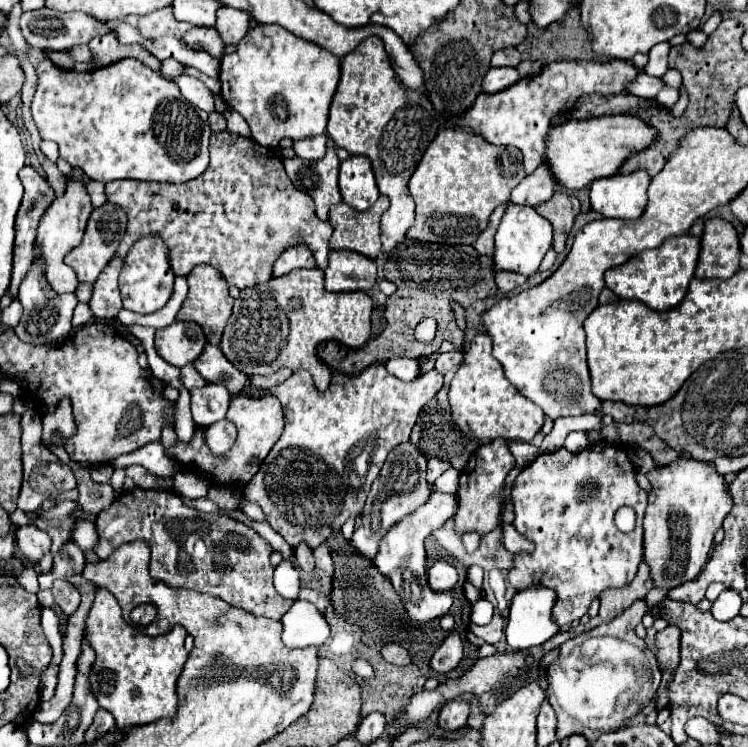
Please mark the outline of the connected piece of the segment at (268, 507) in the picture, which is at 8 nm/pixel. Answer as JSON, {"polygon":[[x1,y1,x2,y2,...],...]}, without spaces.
{"polygon":[[382,363,366,367,358,375,332,373,332,383,326,391,318,391,312,375,306,369,298,369,290,379,270,389,284,407,284,433,272,447,258,473,240,485,246,501,258,503,266,513,268,523,278,531,292,547,306,543,308,547,318,547,334,531,340,531,346,519,356,519,362,515,368,491,378,477,388,453,410,439,410,431,418,419,422,407,442,389,444,377,432,369,418,375,414,381,400,381,384,369]]}

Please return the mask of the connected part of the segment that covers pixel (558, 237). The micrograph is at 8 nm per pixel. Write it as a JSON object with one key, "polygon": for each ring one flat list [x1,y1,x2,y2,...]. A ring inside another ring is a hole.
{"polygon":[[556,193,550,201,540,203,536,207,536,211,542,213,552,223,552,227,554,227,552,247,556,249,556,253,562,253,564,245,566,245,566,237,574,225,574,219,580,213,580,201,572,195]]}

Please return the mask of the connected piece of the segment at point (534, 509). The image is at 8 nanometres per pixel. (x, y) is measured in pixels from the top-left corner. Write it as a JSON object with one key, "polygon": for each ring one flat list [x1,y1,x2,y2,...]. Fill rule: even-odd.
{"polygon":[[598,441,588,445,580,453,566,451,564,447,552,453,542,453,534,463,530,463,516,477,512,485,512,505,516,531,534,543,532,553,516,553,514,565,508,569,508,581,514,589,526,587,548,587,556,589,556,603,552,607,552,619,558,625,574,625,582,615,588,613,588,607,594,599,600,597,606,589,622,589,636,577,638,565,642,561,642,541,644,541,644,513,648,505,648,495,636,485,636,467,628,461,628,453,622,445,608,441],[620,507,632,507,636,511,636,527,630,533,618,531,614,525,614,513]]}

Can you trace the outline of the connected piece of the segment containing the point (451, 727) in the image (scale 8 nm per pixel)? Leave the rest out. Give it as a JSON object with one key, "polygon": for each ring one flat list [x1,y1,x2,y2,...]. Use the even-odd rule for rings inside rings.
{"polygon":[[452,699,442,705,438,715,438,725,446,731,458,731,466,725,470,717,470,701,466,699]]}

